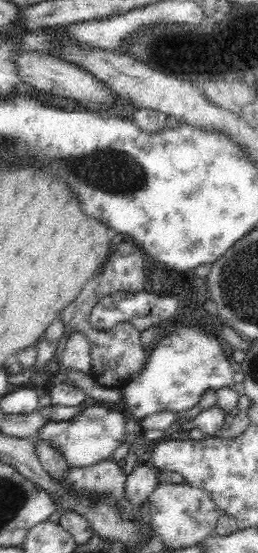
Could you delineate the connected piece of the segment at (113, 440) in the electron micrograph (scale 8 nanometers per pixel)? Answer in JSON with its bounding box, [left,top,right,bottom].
[31,403,126,469]

